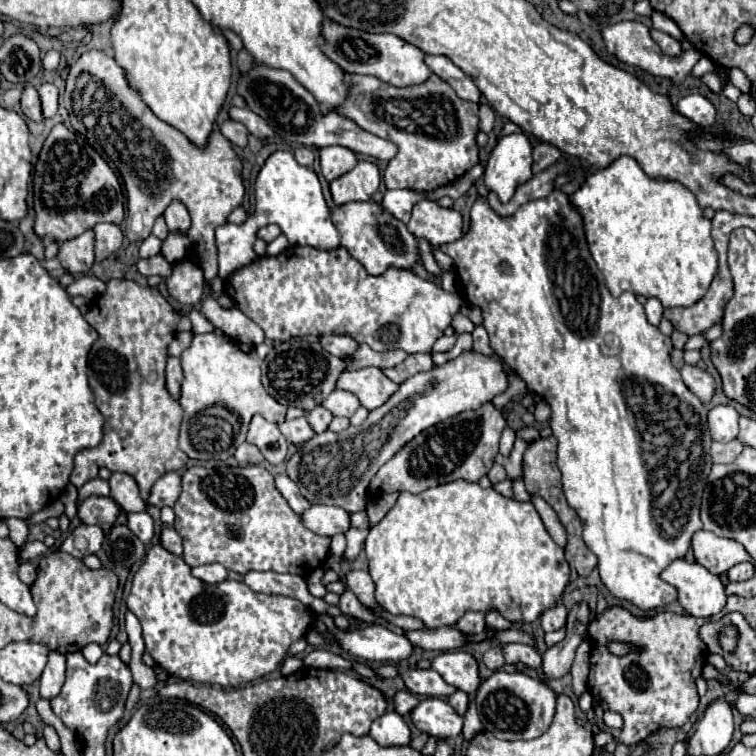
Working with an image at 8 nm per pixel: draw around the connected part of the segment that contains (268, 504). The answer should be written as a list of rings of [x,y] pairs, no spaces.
[[[189,467],[181,477],[181,495],[173,507],[175,529],[183,539],[183,559],[189,567],[221,563],[245,575],[247,571],[297,573],[307,577],[325,563],[329,537],[309,531],[277,491],[273,475],[259,467]]]

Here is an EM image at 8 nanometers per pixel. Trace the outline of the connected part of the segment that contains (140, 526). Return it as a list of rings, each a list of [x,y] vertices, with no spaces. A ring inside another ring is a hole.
[[[147,511],[143,513],[129,513],[127,515],[127,525],[129,529],[143,541],[143,543],[149,543],[155,535],[155,527],[153,527],[153,519]]]

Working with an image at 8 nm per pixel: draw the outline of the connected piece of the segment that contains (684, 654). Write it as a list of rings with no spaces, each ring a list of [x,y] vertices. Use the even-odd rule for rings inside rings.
[[[613,605],[607,607],[599,617],[595,617],[589,623],[589,637],[593,641],[593,649],[589,657],[591,661],[589,693],[605,711],[615,711],[623,717],[625,725],[621,729],[621,735],[617,737],[619,743],[635,745],[637,741],[653,733],[657,727],[681,727],[697,709],[699,695],[697,695],[695,679],[701,675],[707,657],[707,647],[697,637],[697,629],[705,621],[709,619],[671,613],[671,611],[659,611],[653,617],[637,617],[623,605]],[[613,641],[631,643],[633,649],[627,655],[615,655],[609,651],[609,643]]]

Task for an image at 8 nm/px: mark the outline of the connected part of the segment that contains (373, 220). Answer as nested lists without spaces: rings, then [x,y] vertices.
[[[349,201],[339,205],[331,213],[331,221],[341,235],[341,245],[371,273],[381,275],[387,267],[409,269],[417,259],[415,237],[407,231],[403,221],[397,221],[391,213],[385,213],[381,203],[373,201]]]

